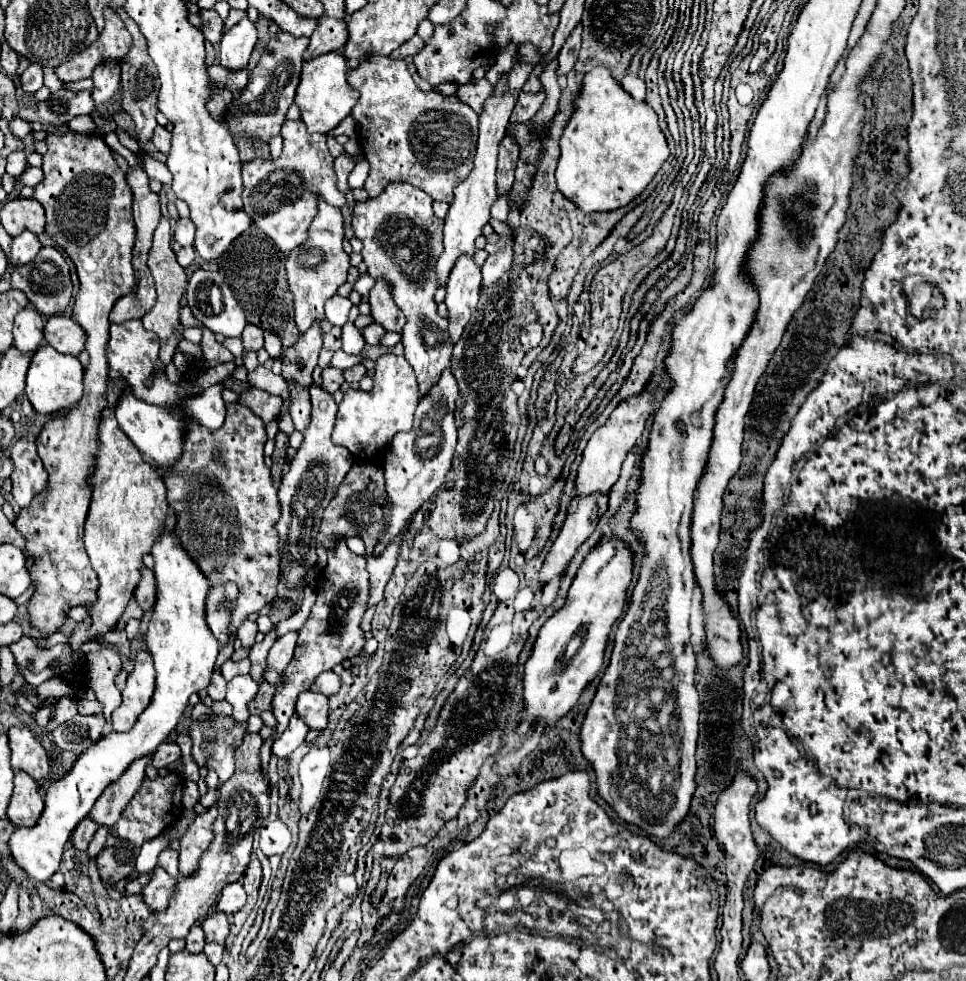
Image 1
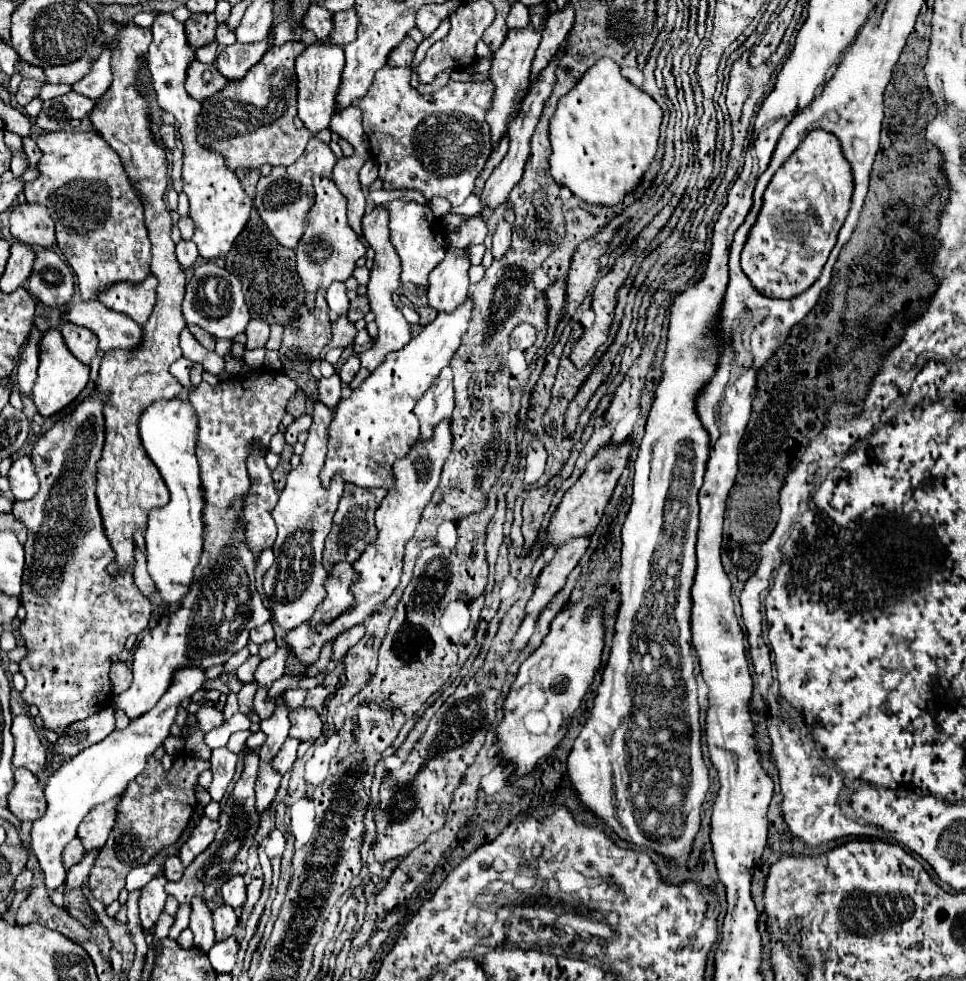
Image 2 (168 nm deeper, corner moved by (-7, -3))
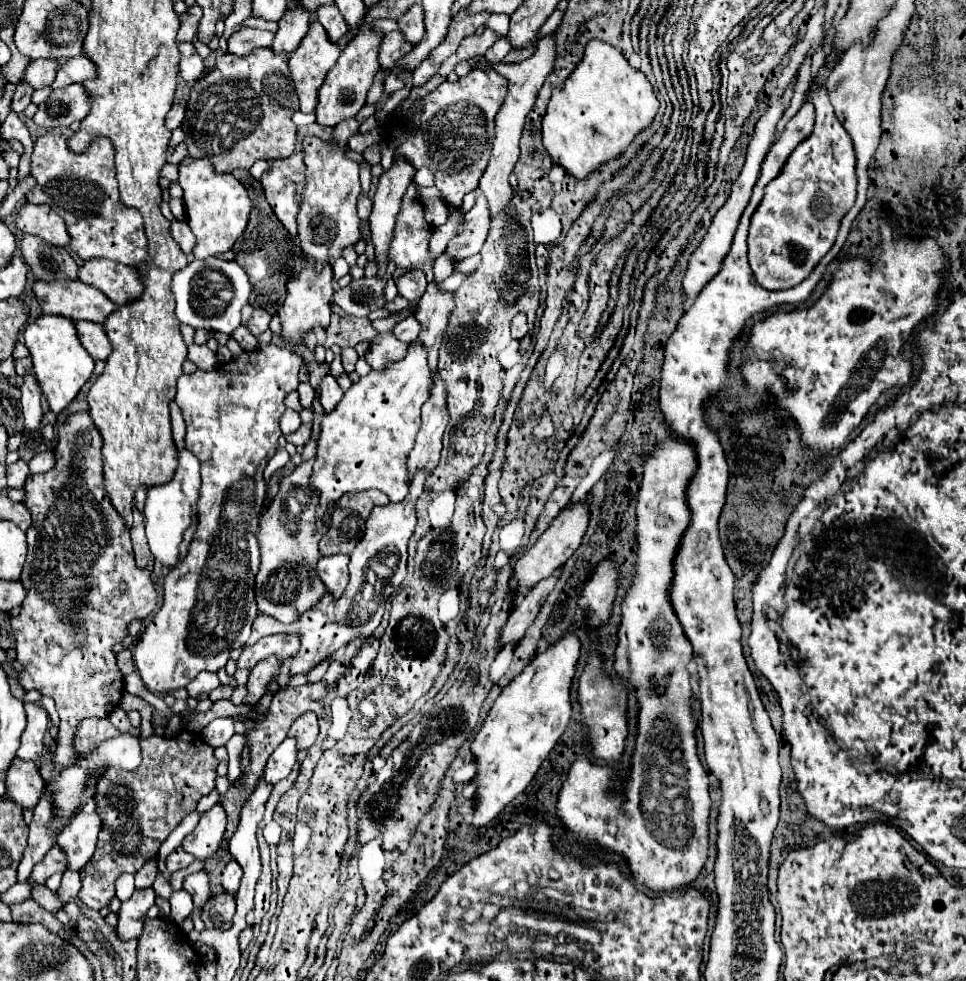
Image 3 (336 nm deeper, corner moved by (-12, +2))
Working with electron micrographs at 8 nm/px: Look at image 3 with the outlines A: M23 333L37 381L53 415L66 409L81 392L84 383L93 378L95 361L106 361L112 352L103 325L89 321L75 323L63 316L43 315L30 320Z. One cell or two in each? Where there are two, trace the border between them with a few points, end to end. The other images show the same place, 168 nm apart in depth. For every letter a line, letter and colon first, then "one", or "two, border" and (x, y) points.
A: two, border (75, 323), (77, 338), (81, 346), (94, 361)

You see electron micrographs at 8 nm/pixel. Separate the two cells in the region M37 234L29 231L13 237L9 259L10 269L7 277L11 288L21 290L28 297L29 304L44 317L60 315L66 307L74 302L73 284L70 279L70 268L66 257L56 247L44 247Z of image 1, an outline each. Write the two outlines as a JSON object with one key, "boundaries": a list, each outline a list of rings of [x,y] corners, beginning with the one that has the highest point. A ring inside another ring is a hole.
{"boundaries":[[[[29,231],[13,237],[11,251],[7,255],[9,265],[18,266],[31,262],[33,258],[36,258],[40,249],[43,249],[40,243],[38,235]]],[[[44,247],[31,262],[23,265],[10,266],[7,277],[11,288],[21,290],[28,297],[29,304],[44,317],[60,315],[66,307],[74,302],[73,284],[70,279],[70,268],[66,257],[56,247]]]]}

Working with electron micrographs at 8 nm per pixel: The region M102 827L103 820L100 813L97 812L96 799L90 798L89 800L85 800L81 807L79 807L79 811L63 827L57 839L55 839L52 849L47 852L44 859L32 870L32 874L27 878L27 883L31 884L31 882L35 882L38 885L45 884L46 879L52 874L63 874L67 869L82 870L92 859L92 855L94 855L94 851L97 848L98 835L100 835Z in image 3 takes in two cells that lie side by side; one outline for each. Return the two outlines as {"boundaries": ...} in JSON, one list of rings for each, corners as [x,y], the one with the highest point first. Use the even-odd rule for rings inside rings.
{"boundaries":[[[[96,799],[85,800],[55,839],[65,851],[69,870],[82,870],[92,859],[102,827]]],[[[54,843],[52,849],[44,856],[44,859],[32,870],[32,874],[27,878],[27,883],[31,884],[31,882],[35,882],[38,885],[45,884],[49,876],[55,873],[63,874],[67,869],[68,859],[65,851],[58,843]]]]}

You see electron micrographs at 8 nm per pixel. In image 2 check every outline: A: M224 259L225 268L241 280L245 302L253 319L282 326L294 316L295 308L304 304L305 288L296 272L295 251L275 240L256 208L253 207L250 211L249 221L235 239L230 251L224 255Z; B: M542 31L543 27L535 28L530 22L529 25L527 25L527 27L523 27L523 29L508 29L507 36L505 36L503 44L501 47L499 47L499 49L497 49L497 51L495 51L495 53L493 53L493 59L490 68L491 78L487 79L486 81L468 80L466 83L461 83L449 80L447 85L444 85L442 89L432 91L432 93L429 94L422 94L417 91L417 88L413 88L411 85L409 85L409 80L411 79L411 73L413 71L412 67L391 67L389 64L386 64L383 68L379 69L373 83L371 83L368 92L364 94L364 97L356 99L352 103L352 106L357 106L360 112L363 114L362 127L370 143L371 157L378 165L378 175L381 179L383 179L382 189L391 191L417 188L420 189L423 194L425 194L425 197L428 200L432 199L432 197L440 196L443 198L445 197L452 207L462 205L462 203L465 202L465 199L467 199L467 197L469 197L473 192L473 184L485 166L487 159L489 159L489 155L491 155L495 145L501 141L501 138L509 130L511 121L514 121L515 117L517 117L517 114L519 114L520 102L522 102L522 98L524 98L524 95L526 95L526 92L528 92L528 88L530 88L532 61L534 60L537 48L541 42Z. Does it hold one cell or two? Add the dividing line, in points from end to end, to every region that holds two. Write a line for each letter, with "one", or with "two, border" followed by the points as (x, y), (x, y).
A: one
B: two, border (491, 78), (494, 90), (485, 120), (494, 145)

